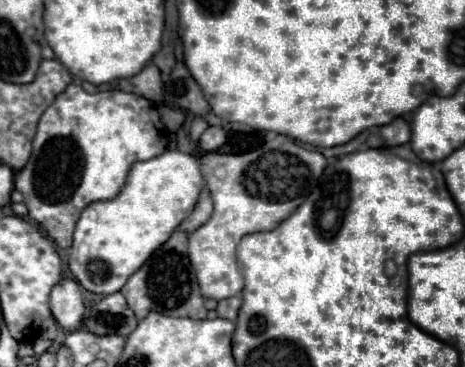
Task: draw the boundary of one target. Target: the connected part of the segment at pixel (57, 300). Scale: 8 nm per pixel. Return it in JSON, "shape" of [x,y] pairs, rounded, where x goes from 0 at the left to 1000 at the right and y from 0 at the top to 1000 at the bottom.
{"shape":[[[133,757],[108,801],[108,845],[120,877],[142,899],[163,899],[176,888],[181,823],[172,774],[159,757]]]}

